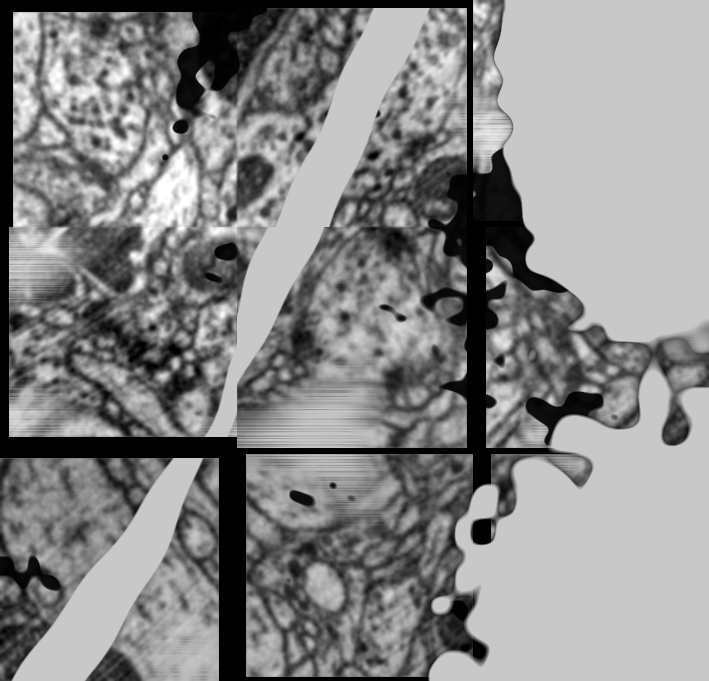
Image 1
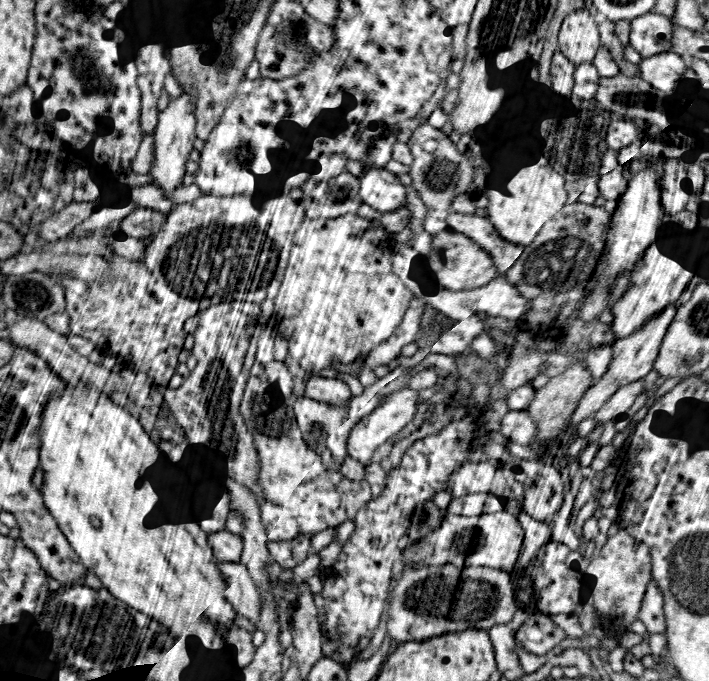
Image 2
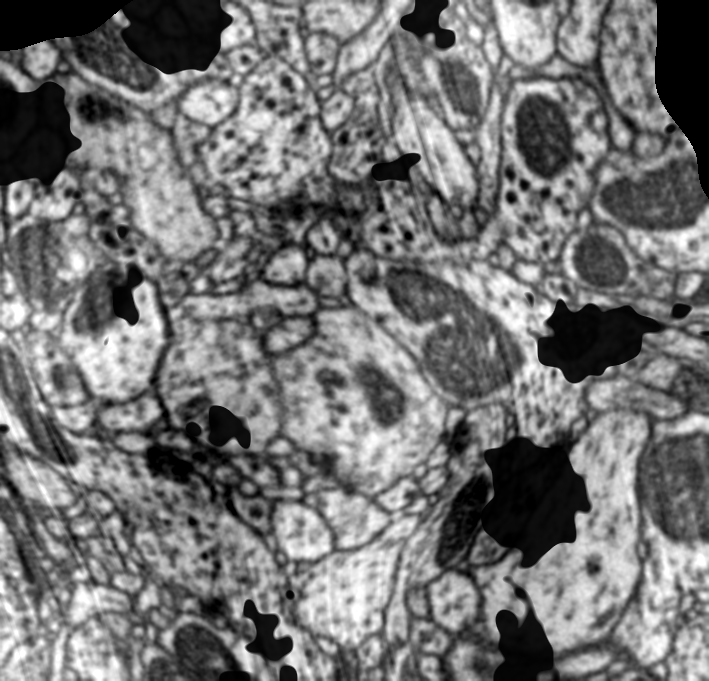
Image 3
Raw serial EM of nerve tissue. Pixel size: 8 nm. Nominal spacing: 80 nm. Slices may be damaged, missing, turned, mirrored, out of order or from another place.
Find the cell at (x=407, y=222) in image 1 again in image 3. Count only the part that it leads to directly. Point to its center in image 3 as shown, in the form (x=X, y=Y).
(x=286, y=267)

